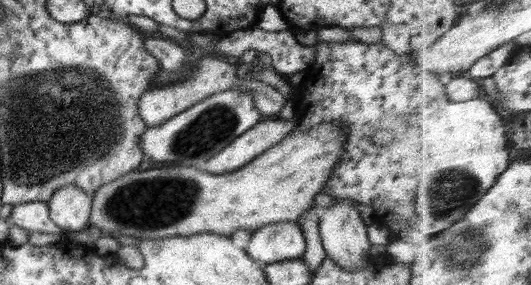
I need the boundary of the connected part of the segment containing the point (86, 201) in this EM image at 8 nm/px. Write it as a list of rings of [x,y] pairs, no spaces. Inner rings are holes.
[[[62,185],[48,200],[49,216],[64,231],[89,226],[92,196],[76,185]]]

